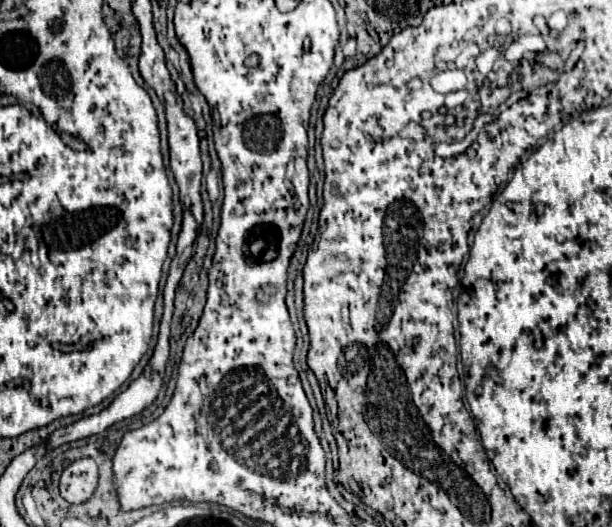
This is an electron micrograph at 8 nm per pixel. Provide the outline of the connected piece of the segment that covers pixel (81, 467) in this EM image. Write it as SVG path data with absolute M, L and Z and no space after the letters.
M90 457L70 463L60 477L60 493L72 505L88 501L94 495L96 485L98 485L98 465Z

